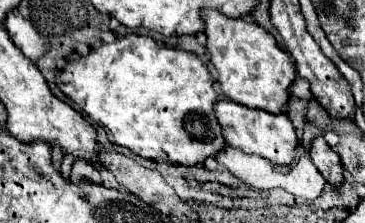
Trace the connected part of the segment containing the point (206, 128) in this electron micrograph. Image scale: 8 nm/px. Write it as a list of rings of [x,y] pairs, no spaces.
[[[137,34],[117,38],[113,44],[103,44],[81,60],[69,60],[57,76],[57,86],[61,88],[61,92],[79,108],[83,108],[95,124],[105,128],[111,144],[125,146],[147,160],[163,160],[183,166],[203,164],[207,158],[217,156],[227,148],[223,130],[213,110],[217,102],[213,84],[215,78],[211,76],[207,64],[199,60],[199,56],[185,50],[161,48],[153,38]]]

